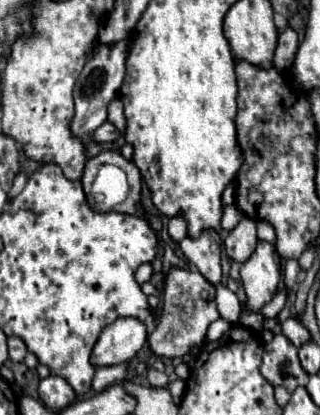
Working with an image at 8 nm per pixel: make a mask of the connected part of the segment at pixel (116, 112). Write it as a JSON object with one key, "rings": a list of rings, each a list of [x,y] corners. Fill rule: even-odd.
{"rings":[[[114,99],[108,105],[108,121],[114,123],[120,133],[126,131],[126,117],[124,117],[124,107],[122,107],[122,101],[120,99]]]}

